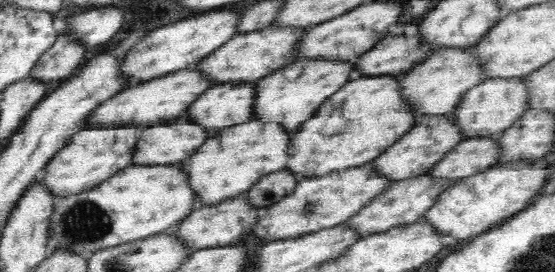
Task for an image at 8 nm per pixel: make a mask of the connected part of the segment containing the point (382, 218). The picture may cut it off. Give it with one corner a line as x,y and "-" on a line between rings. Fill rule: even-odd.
427,176
409,178
407,180
389,183
385,190
381,190
375,198
371,198
369,202
365,203
365,206
361,206
353,216
349,216
342,224
357,233
359,237
366,237
372,234
384,233
392,228
405,226
411,224
415,220
419,220
421,214
437,200
438,194
441,194
447,188
444,182
436,182
436,180
430,180

